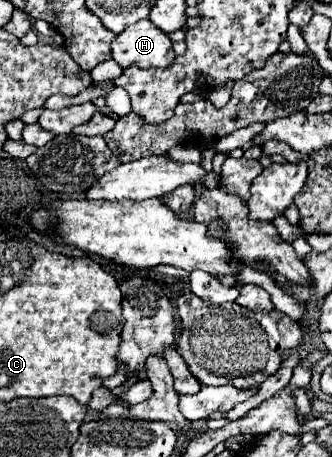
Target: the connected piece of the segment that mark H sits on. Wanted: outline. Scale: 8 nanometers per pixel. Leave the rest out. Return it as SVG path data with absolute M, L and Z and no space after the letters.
M139 20L125 28L111 44L113 60L121 66L165 68L175 62L171 40L151 20Z

